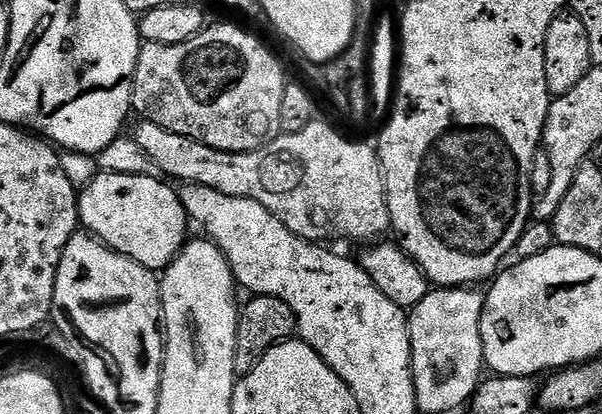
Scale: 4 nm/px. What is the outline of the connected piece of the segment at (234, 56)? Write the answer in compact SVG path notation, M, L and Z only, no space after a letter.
M214 25L197 33L188 43L152 43L143 44L142 50L138 53L138 62L134 68L134 100L132 109L137 116L144 121L151 121L168 131L176 131L176 135L188 135L188 139L196 139L208 147L216 147L216 151L228 151L229 153L247 153L256 151L264 147L270 141L276 140L282 133L280 127L280 102L284 99L284 91L288 84L288 78L282 74L282 65L253 37L250 33L245 33L242 29L237 29L234 25Z

